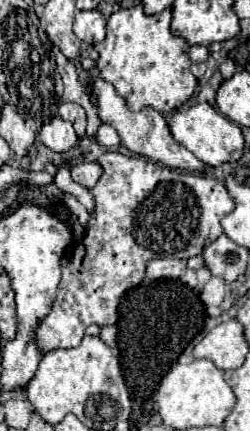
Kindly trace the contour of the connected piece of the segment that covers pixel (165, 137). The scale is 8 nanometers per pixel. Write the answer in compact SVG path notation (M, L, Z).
M95 77L91 79L91 85L87 87L87 91L97 97L97 117L101 119L101 123L111 125L119 133L121 145L125 145L131 153L143 155L143 157L163 163L171 169L185 169L189 173L201 172L201 169L205 167L191 151L187 151L183 145L179 145L171 137L165 117L159 111L155 111L153 107L143 107L139 113L131 111L127 107L125 99L115 91L115 87L111 87L111 83L107 83L103 79L95 79Z

